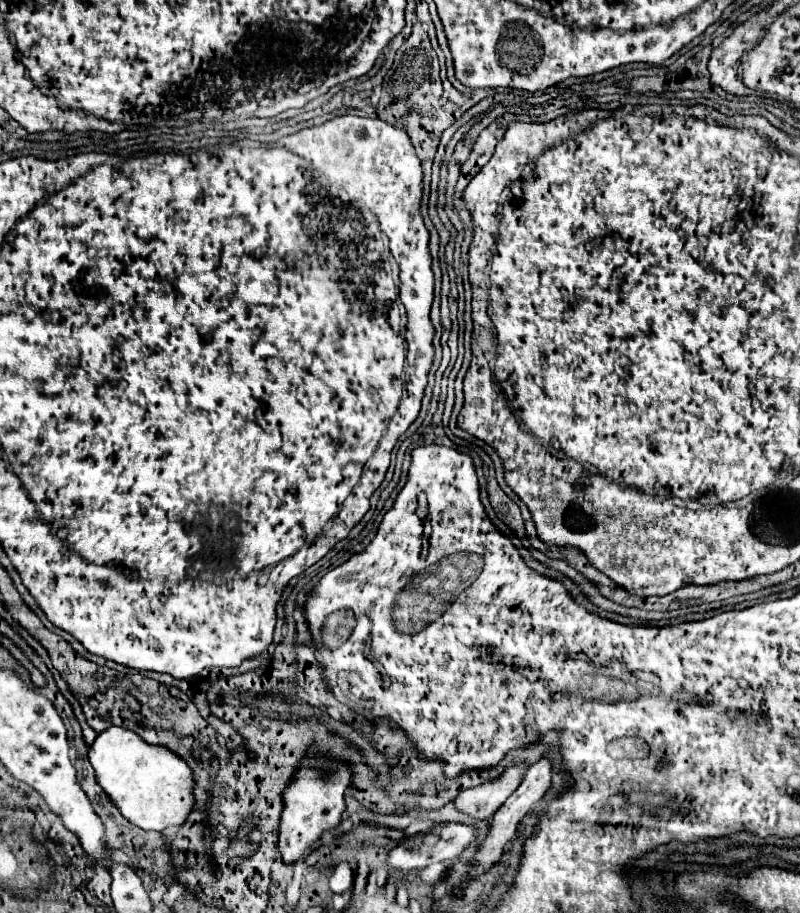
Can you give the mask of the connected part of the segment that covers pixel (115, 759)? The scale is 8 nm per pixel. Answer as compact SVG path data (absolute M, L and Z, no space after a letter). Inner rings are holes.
M110 726L96 736L88 750L96 782L114 802L120 814L142 830L162 832L184 824L192 808L192 770L188 764L164 746L146 744L136 732Z

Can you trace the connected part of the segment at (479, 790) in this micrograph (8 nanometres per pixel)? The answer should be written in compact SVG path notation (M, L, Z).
M510 768L504 772L502 778L494 782L486 782L482 786L462 790L460 796L454 800L454 806L470 818L488 820L520 786L522 774L524 774L524 768Z

